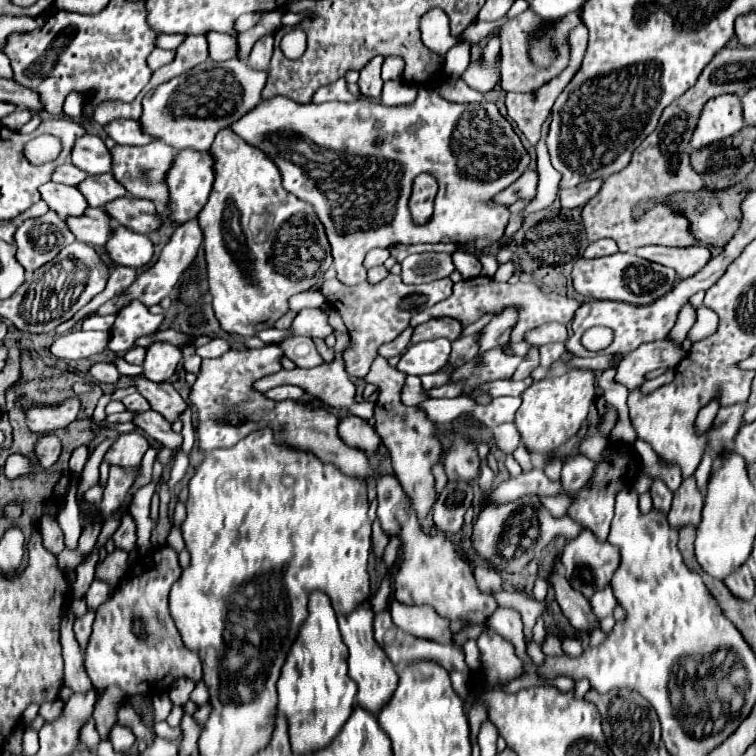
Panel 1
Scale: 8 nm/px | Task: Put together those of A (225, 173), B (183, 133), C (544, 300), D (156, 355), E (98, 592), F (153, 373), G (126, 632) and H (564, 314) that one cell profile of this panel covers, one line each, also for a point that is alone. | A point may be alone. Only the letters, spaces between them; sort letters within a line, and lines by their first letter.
A
B
C H
D F
E
G

